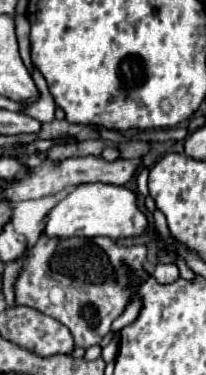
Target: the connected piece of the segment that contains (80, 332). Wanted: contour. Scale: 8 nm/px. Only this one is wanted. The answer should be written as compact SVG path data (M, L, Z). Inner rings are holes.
M40 235L38 243L30 247L30 255L26 265L16 281L16 305L26 305L42 311L64 323L74 335L76 347L92 347L98 345L106 333L110 333L110 325L116 317L120 317L136 293L136 285L128 279L124 263L130 269L138 271L134 275L138 281L148 279L148 271L144 269L146 247L120 247L112 239L94 237L94 239L46 239ZM54 287L62 287L64 301L54 305L50 301L50 291Z

